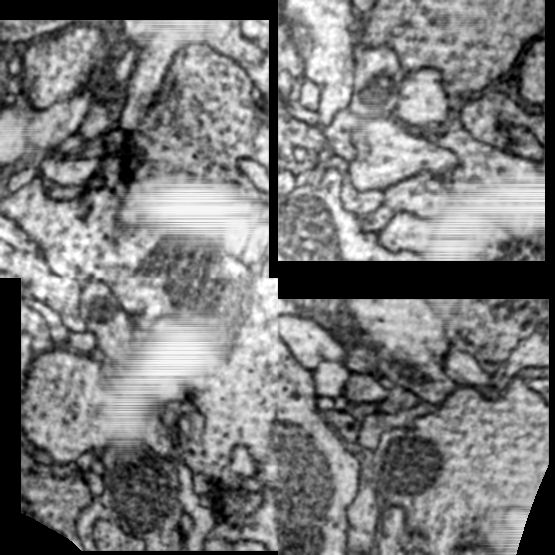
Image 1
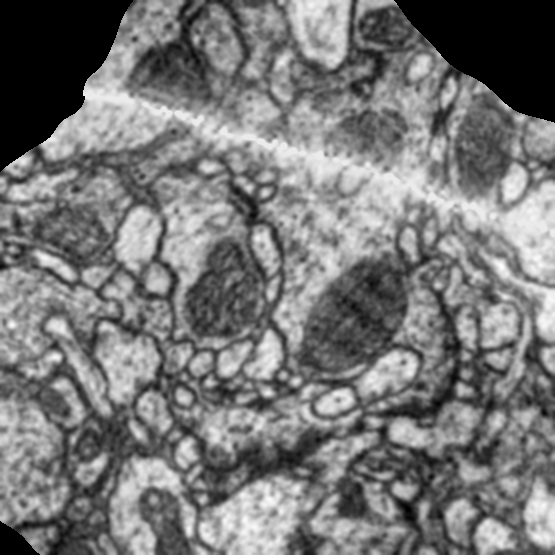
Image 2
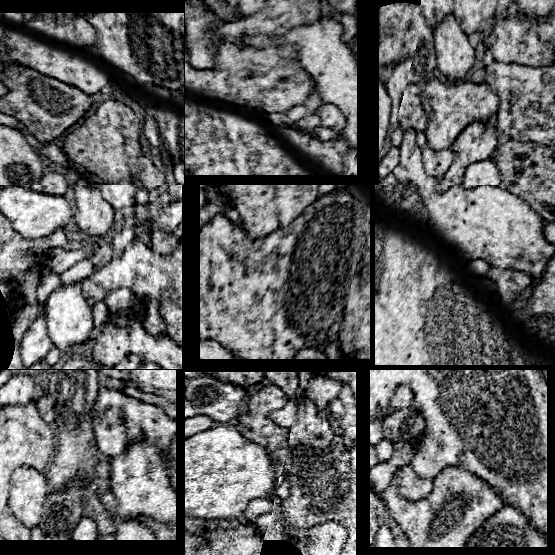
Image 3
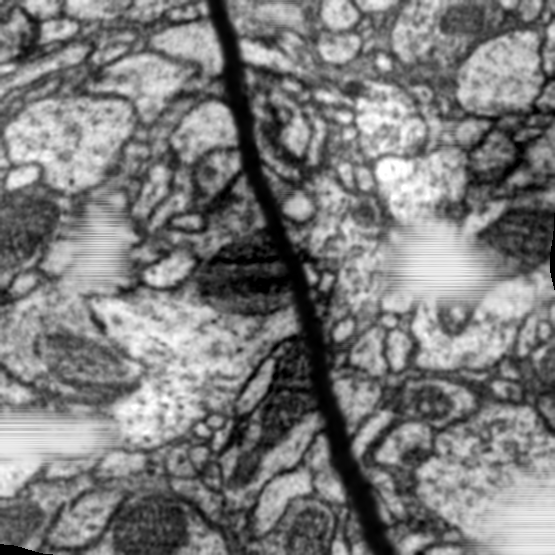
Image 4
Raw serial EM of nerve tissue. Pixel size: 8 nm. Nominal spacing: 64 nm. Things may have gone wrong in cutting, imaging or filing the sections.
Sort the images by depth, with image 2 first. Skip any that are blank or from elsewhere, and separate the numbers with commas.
2, 4, 1, 3

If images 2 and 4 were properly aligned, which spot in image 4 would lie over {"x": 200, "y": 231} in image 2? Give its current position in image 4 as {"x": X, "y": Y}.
{"x": 271, "y": 443}

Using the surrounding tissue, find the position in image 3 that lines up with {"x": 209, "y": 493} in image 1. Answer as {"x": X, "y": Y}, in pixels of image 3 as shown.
{"x": 384, "y": 441}

